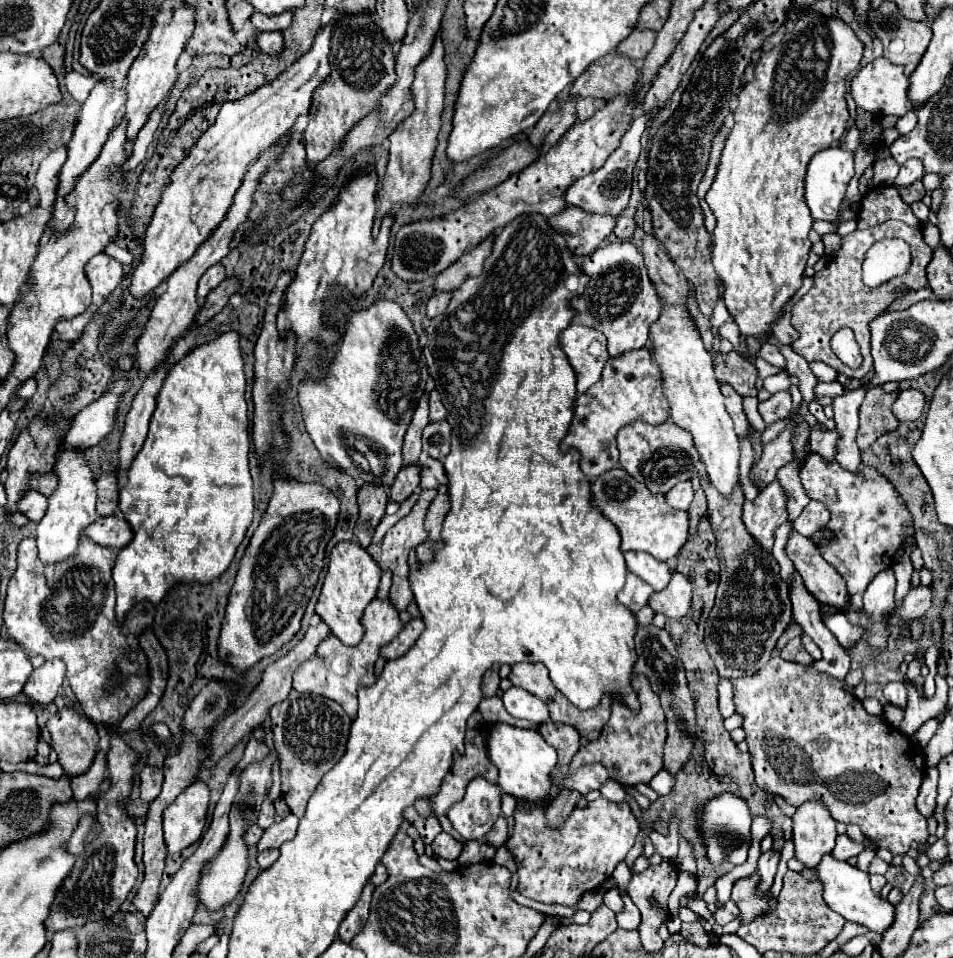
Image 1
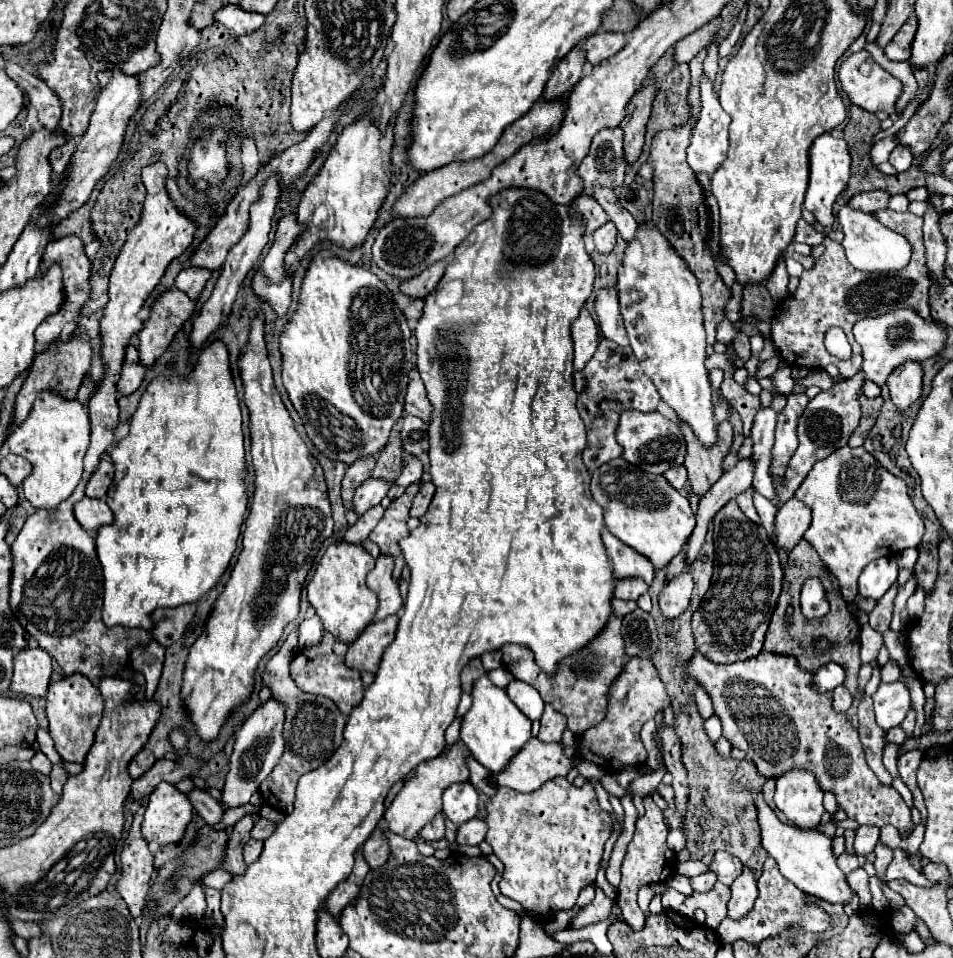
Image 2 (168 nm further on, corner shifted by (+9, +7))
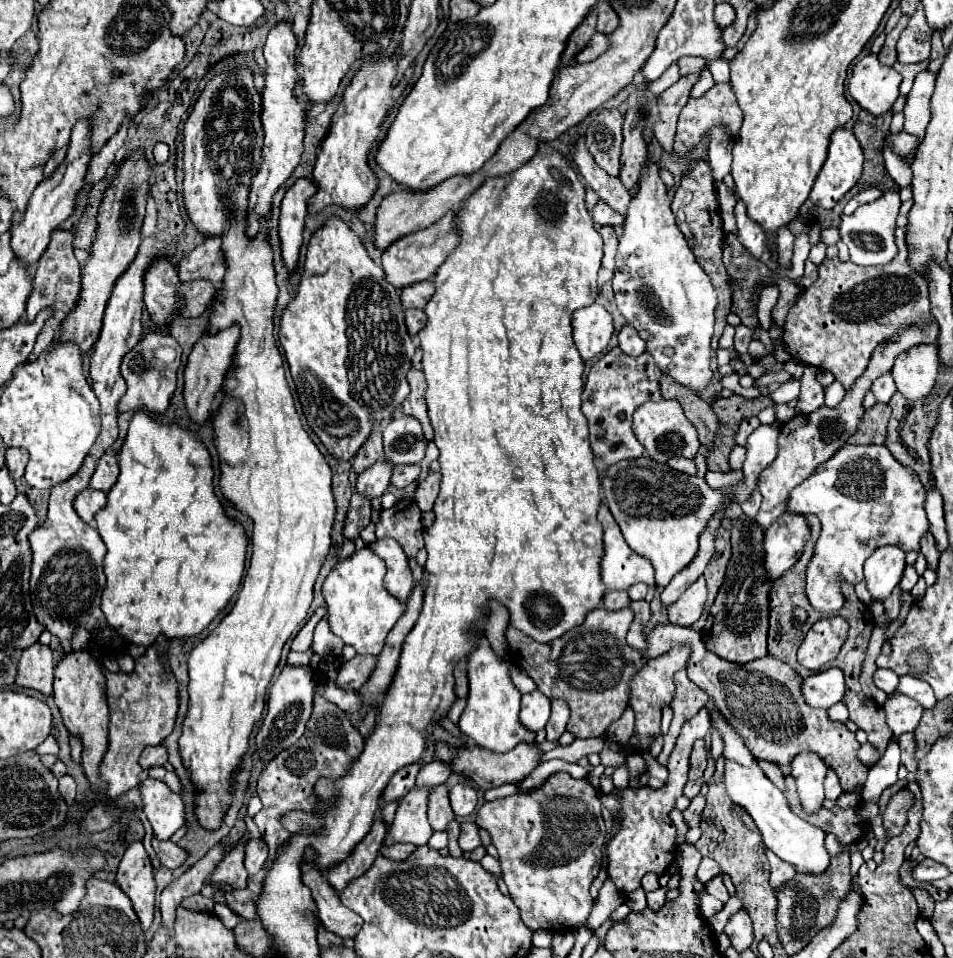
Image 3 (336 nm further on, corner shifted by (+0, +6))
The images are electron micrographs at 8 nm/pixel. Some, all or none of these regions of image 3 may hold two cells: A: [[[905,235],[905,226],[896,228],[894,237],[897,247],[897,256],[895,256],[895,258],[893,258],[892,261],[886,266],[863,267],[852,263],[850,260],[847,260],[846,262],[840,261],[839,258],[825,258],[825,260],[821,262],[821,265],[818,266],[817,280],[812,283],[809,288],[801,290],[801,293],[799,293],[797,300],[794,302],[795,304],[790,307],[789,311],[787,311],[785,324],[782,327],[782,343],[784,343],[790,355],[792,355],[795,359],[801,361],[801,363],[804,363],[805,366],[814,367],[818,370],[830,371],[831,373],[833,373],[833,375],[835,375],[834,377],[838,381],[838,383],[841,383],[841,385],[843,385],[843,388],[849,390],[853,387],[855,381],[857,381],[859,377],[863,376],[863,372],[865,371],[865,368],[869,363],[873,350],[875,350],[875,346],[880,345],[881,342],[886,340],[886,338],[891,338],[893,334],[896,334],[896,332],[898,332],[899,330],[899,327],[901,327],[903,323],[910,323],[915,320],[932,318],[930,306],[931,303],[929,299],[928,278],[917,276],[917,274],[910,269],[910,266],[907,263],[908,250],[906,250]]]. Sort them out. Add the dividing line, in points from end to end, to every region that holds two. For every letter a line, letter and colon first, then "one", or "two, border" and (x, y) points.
A: one

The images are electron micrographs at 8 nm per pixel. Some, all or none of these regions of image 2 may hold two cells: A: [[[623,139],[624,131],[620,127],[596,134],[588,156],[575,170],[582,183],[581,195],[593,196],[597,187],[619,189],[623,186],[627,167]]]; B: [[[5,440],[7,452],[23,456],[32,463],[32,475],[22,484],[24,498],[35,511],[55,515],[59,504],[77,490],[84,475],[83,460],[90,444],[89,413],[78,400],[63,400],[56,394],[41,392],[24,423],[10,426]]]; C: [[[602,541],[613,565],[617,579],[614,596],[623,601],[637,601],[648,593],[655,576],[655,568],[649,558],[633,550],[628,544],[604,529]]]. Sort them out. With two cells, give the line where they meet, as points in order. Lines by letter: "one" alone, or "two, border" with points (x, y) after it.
A: one
B: one
C: two, border (617, 579), (622, 577), (640, 577), (649, 584)

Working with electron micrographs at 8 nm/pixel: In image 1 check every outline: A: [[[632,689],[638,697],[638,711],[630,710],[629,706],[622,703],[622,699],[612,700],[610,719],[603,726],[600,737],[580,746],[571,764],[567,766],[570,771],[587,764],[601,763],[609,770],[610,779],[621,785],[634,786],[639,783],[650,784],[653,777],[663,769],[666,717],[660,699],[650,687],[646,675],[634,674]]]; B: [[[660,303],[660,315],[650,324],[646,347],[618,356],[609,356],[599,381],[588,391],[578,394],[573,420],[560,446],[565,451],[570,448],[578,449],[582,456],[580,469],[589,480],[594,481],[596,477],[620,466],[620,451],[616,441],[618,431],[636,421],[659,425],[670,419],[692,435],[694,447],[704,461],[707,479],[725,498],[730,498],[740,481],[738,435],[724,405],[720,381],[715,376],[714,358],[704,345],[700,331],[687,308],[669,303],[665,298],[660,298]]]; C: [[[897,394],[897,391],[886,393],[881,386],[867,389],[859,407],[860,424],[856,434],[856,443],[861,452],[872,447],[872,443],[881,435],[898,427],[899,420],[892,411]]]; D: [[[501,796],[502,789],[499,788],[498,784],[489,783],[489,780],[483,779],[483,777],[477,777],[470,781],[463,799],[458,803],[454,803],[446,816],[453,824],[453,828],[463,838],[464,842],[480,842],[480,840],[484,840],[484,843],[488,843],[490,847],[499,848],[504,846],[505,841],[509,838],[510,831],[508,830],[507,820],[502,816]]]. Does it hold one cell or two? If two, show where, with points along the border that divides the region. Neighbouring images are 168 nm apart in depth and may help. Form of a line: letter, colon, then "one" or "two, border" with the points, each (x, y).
A: one
B: two, border (646, 347), (650, 359), (658, 369), (662, 393), (668, 403), (669, 418)
C: one
D: two, border (501, 816), (484, 835), (484, 839)

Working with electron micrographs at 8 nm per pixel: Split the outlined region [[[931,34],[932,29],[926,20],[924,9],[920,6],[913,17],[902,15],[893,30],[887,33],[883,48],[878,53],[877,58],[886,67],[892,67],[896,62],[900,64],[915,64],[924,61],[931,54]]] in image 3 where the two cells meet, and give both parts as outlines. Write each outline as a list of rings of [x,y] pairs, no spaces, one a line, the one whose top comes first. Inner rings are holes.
[[[922,6],[911,17],[896,44],[897,62],[915,64],[930,57],[932,29]]]
[[[902,15],[893,30],[887,33],[883,48],[877,55],[877,58],[879,58],[879,62],[881,62],[882,65],[892,67],[892,65],[897,62],[896,44],[909,19],[910,17]]]

